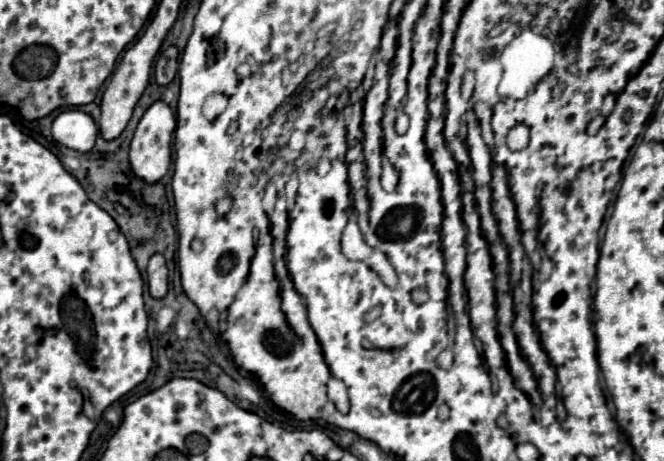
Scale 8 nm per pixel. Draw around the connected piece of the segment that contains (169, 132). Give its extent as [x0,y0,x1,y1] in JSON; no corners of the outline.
[130,101,176,183]

